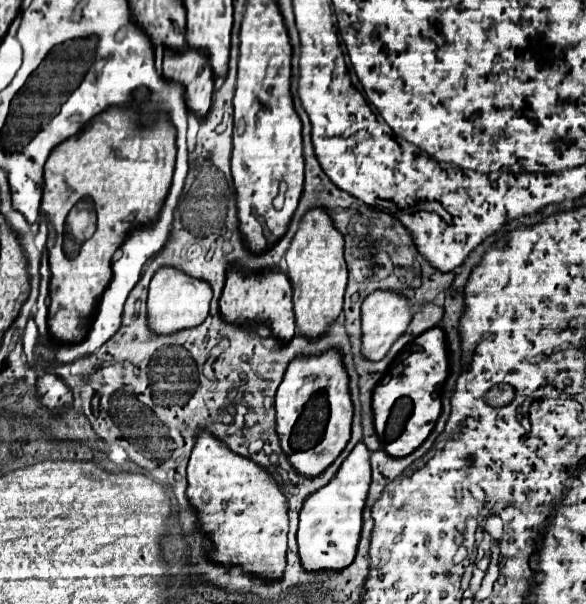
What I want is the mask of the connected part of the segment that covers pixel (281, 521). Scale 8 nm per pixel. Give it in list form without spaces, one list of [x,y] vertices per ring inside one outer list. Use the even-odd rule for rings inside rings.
[[[202,428],[196,436],[196,444],[188,462],[188,492],[190,504],[198,510],[200,524],[204,532],[214,542],[212,560],[222,564],[242,564],[246,572],[264,578],[282,578],[286,566],[286,536],[288,536],[288,500],[278,484],[278,480],[264,470],[260,464],[248,456],[240,456],[228,448],[228,444],[216,438],[212,432]],[[208,492],[210,500],[204,502],[202,496]]]

